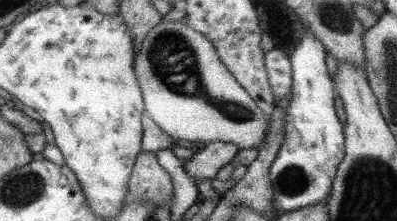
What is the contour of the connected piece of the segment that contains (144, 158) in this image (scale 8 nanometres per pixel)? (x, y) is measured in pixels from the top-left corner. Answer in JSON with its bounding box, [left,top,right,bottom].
[128,152,174,205]

